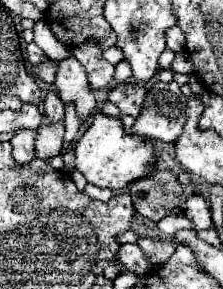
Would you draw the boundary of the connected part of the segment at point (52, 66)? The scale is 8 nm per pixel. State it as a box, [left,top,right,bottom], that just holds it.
[34,60,57,84]

